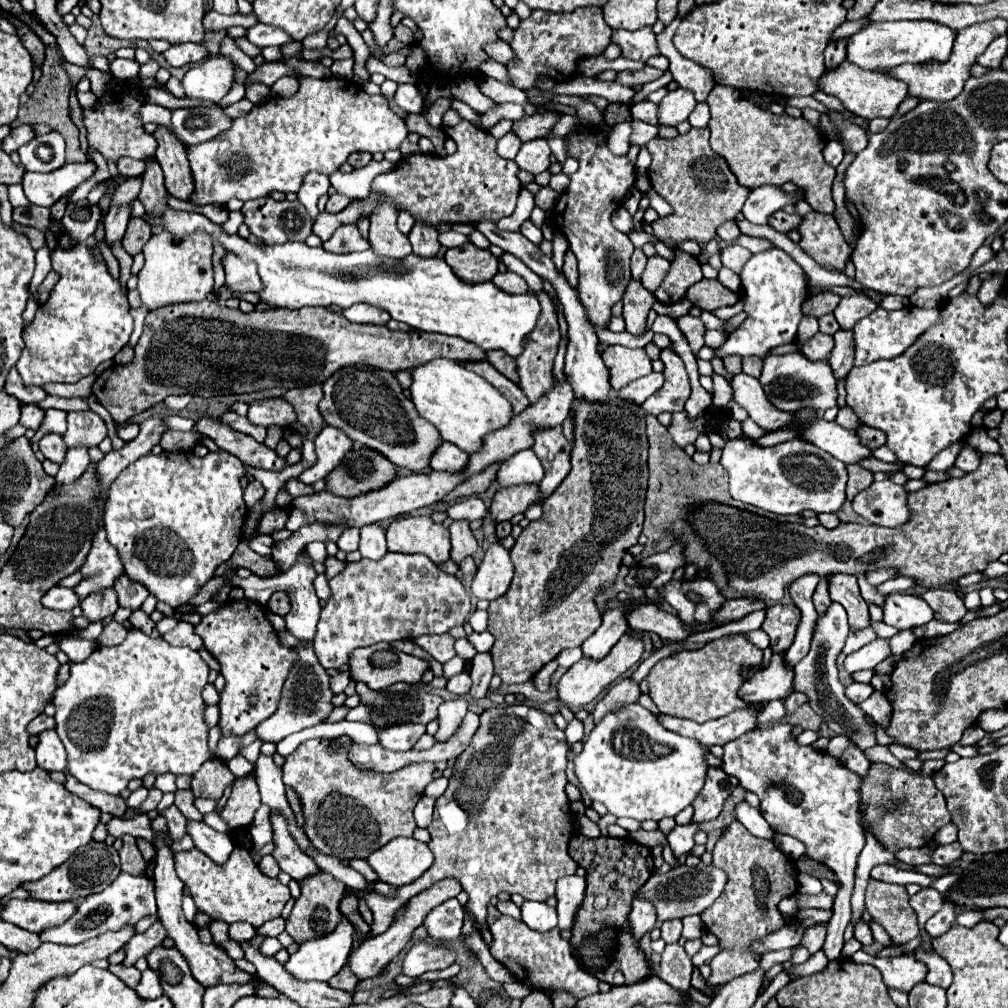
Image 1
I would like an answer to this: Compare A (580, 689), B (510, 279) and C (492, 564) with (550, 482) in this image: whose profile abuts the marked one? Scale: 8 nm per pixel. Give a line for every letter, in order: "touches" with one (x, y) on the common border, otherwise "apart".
A: apart
B: apart
C: apart

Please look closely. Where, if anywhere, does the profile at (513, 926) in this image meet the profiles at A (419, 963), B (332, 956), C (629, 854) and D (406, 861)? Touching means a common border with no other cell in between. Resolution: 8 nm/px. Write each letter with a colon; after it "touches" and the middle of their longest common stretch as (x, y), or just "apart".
A: apart
B: apart
C: touches (581, 965)
D: apart

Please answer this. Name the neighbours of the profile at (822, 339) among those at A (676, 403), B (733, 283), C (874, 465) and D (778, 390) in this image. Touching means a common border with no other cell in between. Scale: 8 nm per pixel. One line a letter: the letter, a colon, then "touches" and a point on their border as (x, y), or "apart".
A: apart
B: apart
C: apart
D: touches (811, 359)

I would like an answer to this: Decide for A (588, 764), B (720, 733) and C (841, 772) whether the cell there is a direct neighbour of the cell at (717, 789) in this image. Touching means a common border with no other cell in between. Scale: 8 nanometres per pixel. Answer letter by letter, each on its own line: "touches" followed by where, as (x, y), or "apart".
A: touches (702, 786)
B: apart
C: touches (730, 775)

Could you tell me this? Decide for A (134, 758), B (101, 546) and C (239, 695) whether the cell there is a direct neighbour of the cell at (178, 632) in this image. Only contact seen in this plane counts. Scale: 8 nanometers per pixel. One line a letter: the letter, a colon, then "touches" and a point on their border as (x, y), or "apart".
A: touches (177, 645)
B: apart
C: touches (198, 635)

